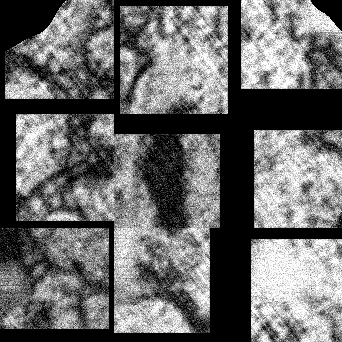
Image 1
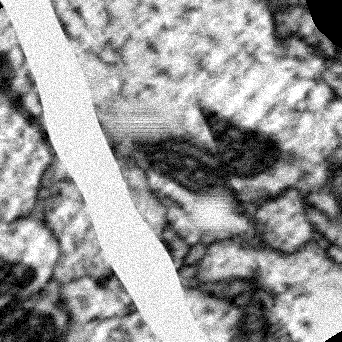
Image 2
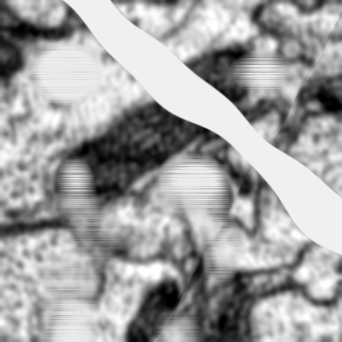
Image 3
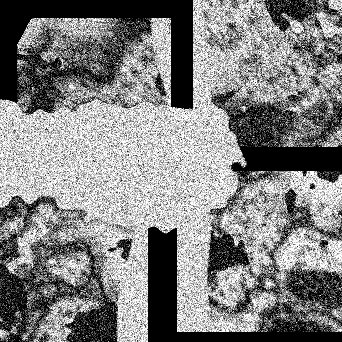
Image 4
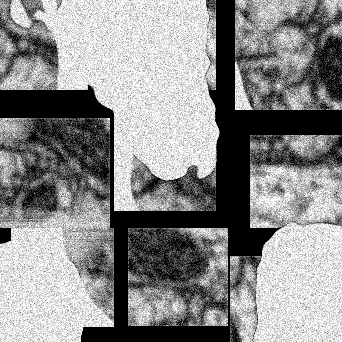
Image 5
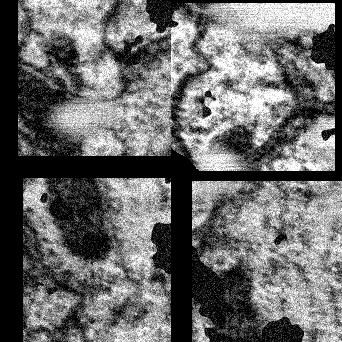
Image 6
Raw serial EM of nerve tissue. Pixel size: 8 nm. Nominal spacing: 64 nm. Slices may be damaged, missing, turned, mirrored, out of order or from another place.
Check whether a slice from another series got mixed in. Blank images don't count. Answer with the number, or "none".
none

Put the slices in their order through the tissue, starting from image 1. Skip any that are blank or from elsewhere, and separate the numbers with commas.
1, 6, 2, 4, 3, 5

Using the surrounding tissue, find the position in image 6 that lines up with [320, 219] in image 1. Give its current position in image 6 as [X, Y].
[339, 287]

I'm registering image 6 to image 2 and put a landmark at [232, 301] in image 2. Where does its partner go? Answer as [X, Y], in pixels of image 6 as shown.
[303, 101]

